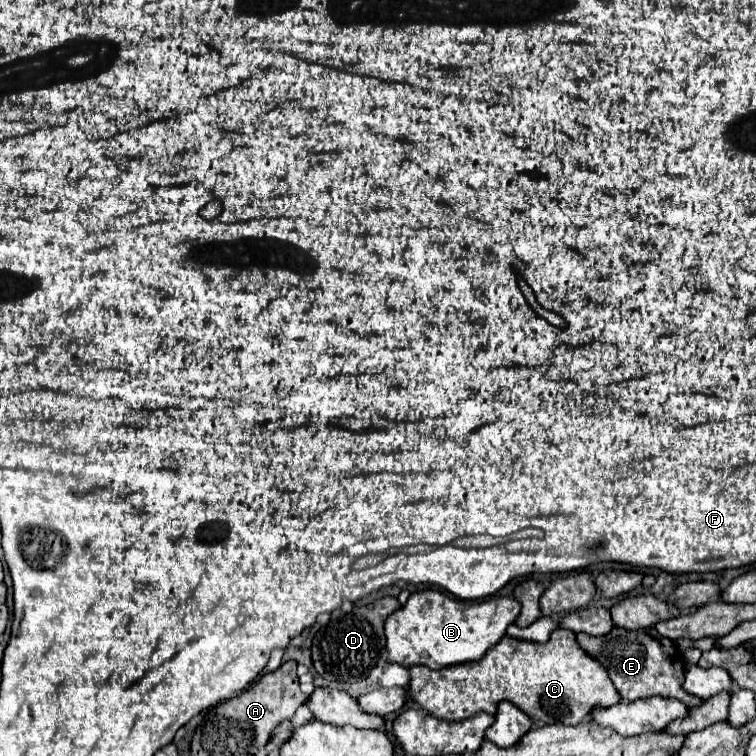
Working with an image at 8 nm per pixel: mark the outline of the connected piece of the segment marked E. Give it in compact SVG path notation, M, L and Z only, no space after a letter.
M613 627L613 631L603 637L579 633L577 641L591 657L601 661L601 665L609 671L609 677L615 683L617 691L627 701L637 701L637 699L659 695L659 697L675 697L683 701L687 707L697 707L703 703L703 699L693 697L687 691L683 691L681 687L683 685L683 657L677 645L673 641L665 641L663 637L659 637L655 629L653 631L651 629L629 631L629 629Z

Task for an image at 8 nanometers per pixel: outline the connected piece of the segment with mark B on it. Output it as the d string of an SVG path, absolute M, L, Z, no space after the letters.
M437 589L413 593L405 607L385 621L387 661L403 667L427 665L441 669L467 661L479 661L487 649L497 645L505 629L515 623L521 605L513 597L491 597L485 601L457 601Z

